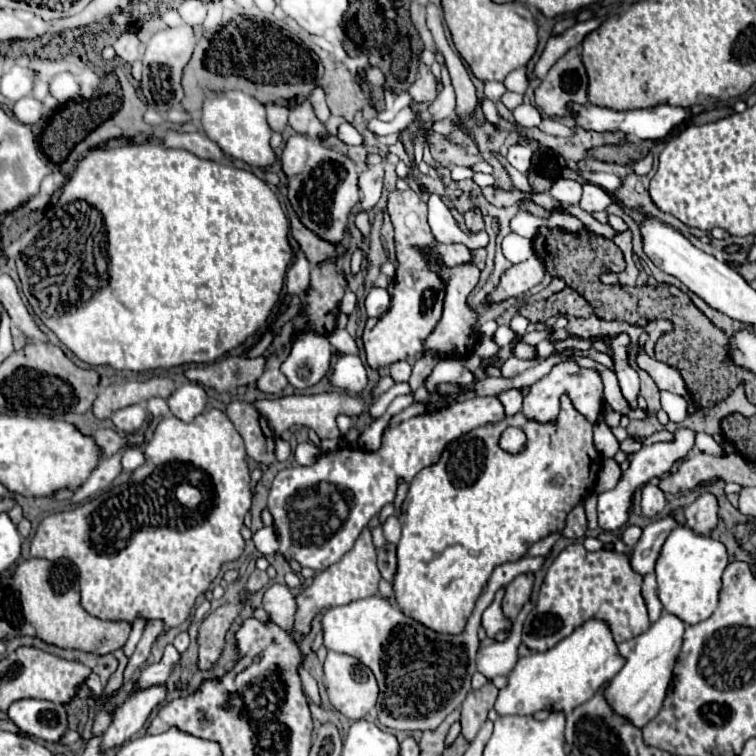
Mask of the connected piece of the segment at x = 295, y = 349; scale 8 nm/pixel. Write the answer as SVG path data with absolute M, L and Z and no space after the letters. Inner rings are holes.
M304 330L294 338L290 354L282 362L280 370L294 388L306 390L316 386L330 372L330 360L332 360L332 346L328 338L314 330ZM298 366L310 368L312 374L308 380L300 380L296 376Z

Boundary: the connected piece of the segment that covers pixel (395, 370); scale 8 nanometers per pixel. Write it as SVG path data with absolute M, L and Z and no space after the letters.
M394 362L390 366L390 376L396 380L396 382L408 382L410 378L410 364L408 362Z

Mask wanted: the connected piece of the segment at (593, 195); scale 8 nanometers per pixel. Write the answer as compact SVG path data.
M590 182L584 184L584 192L582 192L582 200L580 200L582 210L600 212L600 210L606 210L612 202L614 202L614 198L604 188L590 184Z

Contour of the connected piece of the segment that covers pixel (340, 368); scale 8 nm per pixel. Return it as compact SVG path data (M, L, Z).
M342 356L334 368L332 368L332 384L342 388L342 390L350 390L352 394L362 394L362 390L366 390L366 380L362 378L366 376L366 368L362 364L362 360L358 356Z

